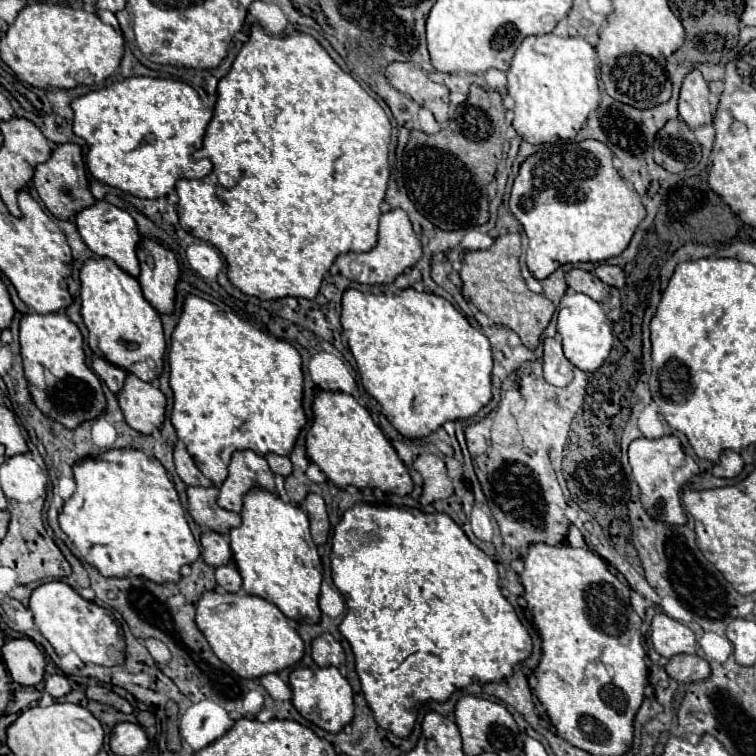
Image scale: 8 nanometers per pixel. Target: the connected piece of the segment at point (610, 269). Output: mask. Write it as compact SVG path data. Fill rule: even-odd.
M600 264L596 266L596 276L608 284L608 286L614 286L614 288L624 288L626 284L626 274L620 266L612 266L612 264Z

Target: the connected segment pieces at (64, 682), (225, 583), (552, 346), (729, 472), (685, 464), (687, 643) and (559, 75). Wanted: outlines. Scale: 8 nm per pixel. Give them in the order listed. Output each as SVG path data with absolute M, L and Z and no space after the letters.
M52 674L46 678L46 692L50 692L54 698L60 698L70 690L70 680L64 674Z
M234 564L216 568L216 580L218 580L218 586L224 588L226 592L240 592L242 588L242 576Z
M558 338L544 340L544 380L552 386L568 386L574 378L574 364L564 356Z
M724 450L720 456L720 462L714 464L712 474L718 478L736 478L742 472L742 468L744 468L744 462L740 454L732 450Z
M674 434L662 436L658 440L638 438L630 444L628 456L630 456L632 474L640 486L640 492L642 492L640 500L644 510L648 510L648 516L656 518L660 522L678 524L678 526L688 522L688 516L686 516L682 502L680 502L680 494L682 494L684 484L690 482L692 476L696 476L700 470L698 470L698 464L694 462L694 458L684 452L680 440Z
M656 614L652 620L652 644L654 650L664 658L696 652L694 632L666 614Z
M556 34L528 36L518 46L510 70L506 74L506 96L503 105L510 106L514 113L512 126L518 136L530 144L546 144L556 140L570 140L578 134L590 112L600 106L598 74L596 74L596 50L584 38L560 38Z

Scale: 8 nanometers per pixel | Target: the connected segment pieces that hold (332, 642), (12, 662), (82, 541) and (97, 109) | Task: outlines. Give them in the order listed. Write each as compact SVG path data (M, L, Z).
M324 632L322 636L318 636L314 642L312 642L312 658L318 666L326 668L326 666L342 666L346 662L346 656L344 656L344 650L340 646L340 642Z
M12 638L2 646L4 664L22 686L34 686L44 680L46 658L30 638Z
M132 448L106 450L94 458L76 462L74 480L76 492L70 500L64 502L58 518L60 528L80 550L82 558L100 574L114 578L142 576L156 584L178 582L180 568L184 564L192 564L200 556L200 548L186 522L186 510L180 504L178 492L170 482L164 466L154 456Z
M126 78L108 88L92 90L72 102L74 110L74 134L88 144L88 170L100 182L130 192L138 198L160 198L174 192L174 186L182 178L204 178L212 170L208 160L192 160L192 146L202 146L212 110L208 110L198 92L186 82L172 78Z

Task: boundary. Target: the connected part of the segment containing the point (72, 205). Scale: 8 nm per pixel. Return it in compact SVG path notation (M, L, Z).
M60 144L52 156L36 166L34 172L34 188L44 202L44 206L58 218L58 220L72 220L76 214L88 206L96 204L96 198L90 192L88 186L88 176L84 168L84 158L82 158L82 148L78 144Z

